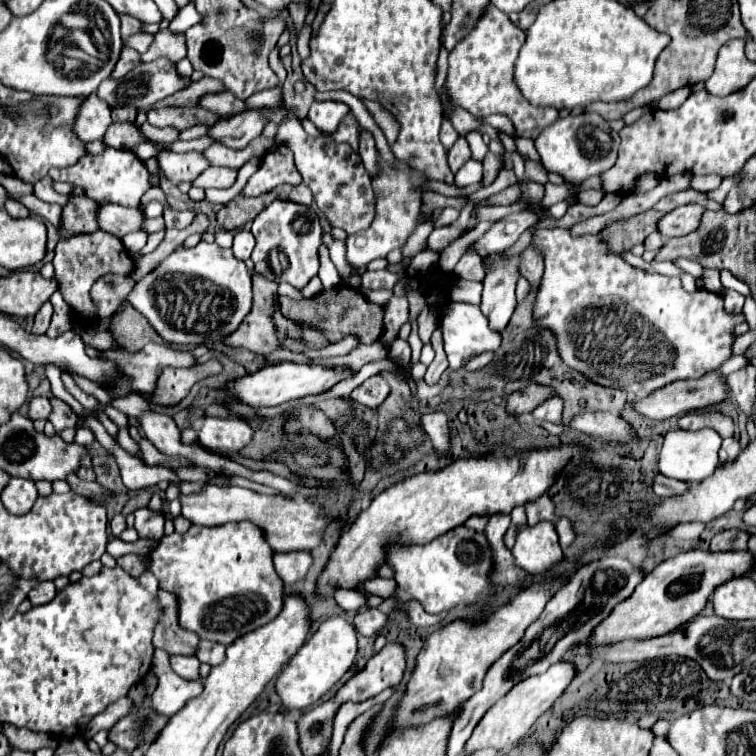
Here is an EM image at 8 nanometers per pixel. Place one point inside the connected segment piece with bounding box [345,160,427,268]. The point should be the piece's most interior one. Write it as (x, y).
(398, 201)

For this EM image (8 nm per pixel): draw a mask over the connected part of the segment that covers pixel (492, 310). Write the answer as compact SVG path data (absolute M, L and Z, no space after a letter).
M501 254L491 256L485 264L491 264L491 272L483 280L481 312L487 316L493 330L503 330L515 310L515 282L519 278L517 258L503 260Z

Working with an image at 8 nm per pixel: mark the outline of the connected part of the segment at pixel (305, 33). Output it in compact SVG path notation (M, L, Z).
M304 24L299 39L297 40L297 50L301 59L305 59L310 54L309 41L311 38L311 25Z

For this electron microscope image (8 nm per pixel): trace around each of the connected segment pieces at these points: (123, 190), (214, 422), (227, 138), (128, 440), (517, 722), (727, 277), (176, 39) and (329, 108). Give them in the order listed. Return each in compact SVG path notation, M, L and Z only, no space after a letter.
M107 148L103 154L97 154L97 156L85 154L85 158L79 158L79 162L73 166L67 166L61 170L49 170L49 176L53 180L81 186L85 190L85 196L95 200L97 204L113 202L113 204L135 208L139 204L139 198L149 190L149 172L131 150Z
M231 412L227 418L203 418L199 430L199 442L207 448L223 448L239 453L251 442L253 430L241 416Z
M255 110L231 116L231 118L223 118L219 120L215 126L209 128L207 136L211 136L215 142L233 148L233 150L241 150L245 148L253 138L257 138L263 130L263 118L261 114L257 114Z
M129 427L121 428L117 434L117 441L127 452L131 454L139 453L137 442L129 434Z
M561 660L555 666L551 666L545 674L539 676L531 676L525 678L523 682L515 684L499 702L495 702L485 716L481 718L481 722L477 724L477 728L473 730L473 736L467 740L465 744L465 752L473 754L481 748L495 748L495 750L503 750L507 746L515 746L527 732L529 728L535 724L535 720L551 708L551 704L565 692L565 688L569 686L569 682L575 676L575 664L569 660Z
M719 270L719 276L721 276L721 284L723 284L723 288L727 288L727 290L737 290L737 292L741 292L743 296L749 296L749 286L745 284L745 282L739 282L733 274L729 274L727 270Z
M161 28L155 34L155 44L149 46L149 50L141 56L141 62L151 62L157 58L169 58L171 62L179 62L181 58L187 56L187 46L185 46L185 36L183 34L171 34L171 30Z
M325 100L325 102L315 102L309 108L309 120L323 130L325 134L331 134L337 130L341 118L349 112L349 106L343 102L335 102L335 100Z

